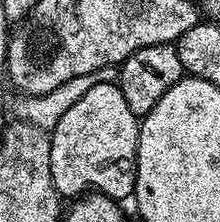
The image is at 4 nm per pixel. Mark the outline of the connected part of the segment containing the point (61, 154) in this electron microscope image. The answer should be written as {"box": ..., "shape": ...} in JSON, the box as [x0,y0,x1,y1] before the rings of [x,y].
{"box":[49,83,140,199],"shape":[[[96,83],[61,115],[61,119],[50,130],[51,150],[49,151],[49,171],[53,175],[53,183],[60,198],[74,199],[84,193],[104,193],[116,199],[130,198],[135,192],[135,168],[137,167],[137,147],[139,146],[140,118],[129,111],[129,103],[125,103],[125,95],[118,84]]]}

